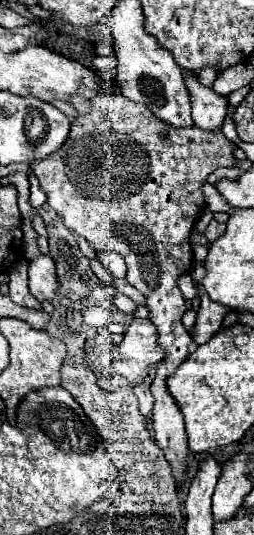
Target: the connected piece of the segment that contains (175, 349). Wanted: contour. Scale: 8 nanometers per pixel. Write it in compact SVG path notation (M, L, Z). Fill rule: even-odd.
M122 94L94 96L92 110L86 118L76 118L68 140L54 154L46 156L40 162L34 162L30 168L40 180L40 188L48 196L48 204L60 214L66 228L82 234L96 252L114 250L118 252L128 266L128 282L140 290L146 298L150 310L150 320L158 330L158 346L164 350L164 360L156 364L156 376L152 380L154 410L152 422L156 432L156 442L164 450L166 460L172 466L176 482L182 480L188 456L188 438L184 432L184 416L166 388L166 378L188 358L188 348L192 336L182 324L182 314L186 312L186 302L178 290L176 278L192 268L192 248L190 248L190 230L204 210L204 196L200 186L206 182L206 176L220 166L234 166L234 144L226 140L222 130L206 132L198 126L176 128L156 118L148 106L132 102Z

